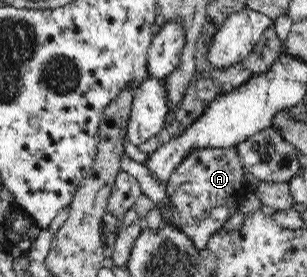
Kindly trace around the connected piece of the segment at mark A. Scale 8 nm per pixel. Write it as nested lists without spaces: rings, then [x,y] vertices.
[[[236,146],[233,147],[193,147],[179,163],[173,175],[166,181],[167,199],[157,206],[164,223],[191,238],[193,245],[202,250],[225,222],[237,212],[241,193],[247,184],[245,171]]]

